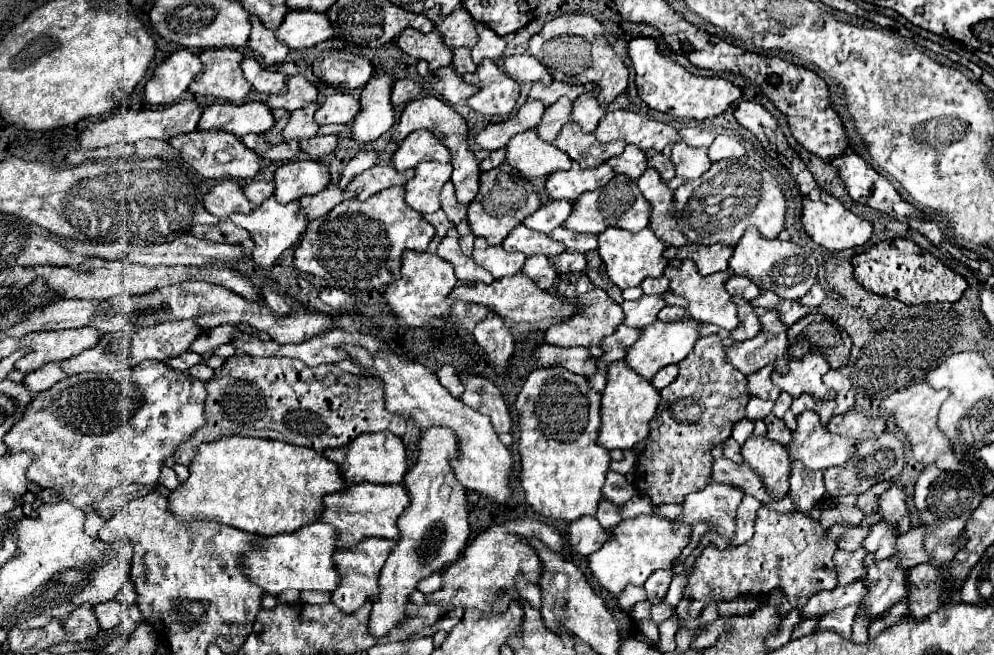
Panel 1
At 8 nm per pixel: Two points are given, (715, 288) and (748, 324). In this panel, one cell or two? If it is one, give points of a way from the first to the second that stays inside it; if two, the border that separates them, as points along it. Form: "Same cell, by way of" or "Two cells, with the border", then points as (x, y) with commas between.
Two cells, with the border (730, 332), (739, 326), (737, 305), (733, 303), (732, 296)

